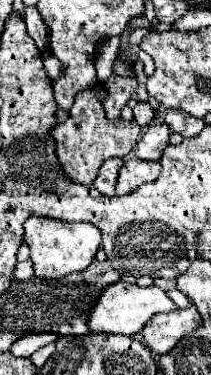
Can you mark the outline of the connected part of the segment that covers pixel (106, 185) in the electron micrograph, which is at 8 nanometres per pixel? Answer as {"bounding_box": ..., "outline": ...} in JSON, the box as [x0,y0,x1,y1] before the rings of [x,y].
{"bounding_box":[92,159,122,196],"outline":[[[108,159],[102,163],[102,167],[98,169],[98,175],[92,183],[94,189],[98,189],[103,195],[114,196],[116,187],[116,177],[118,177],[118,169],[122,165],[122,159]]]}

